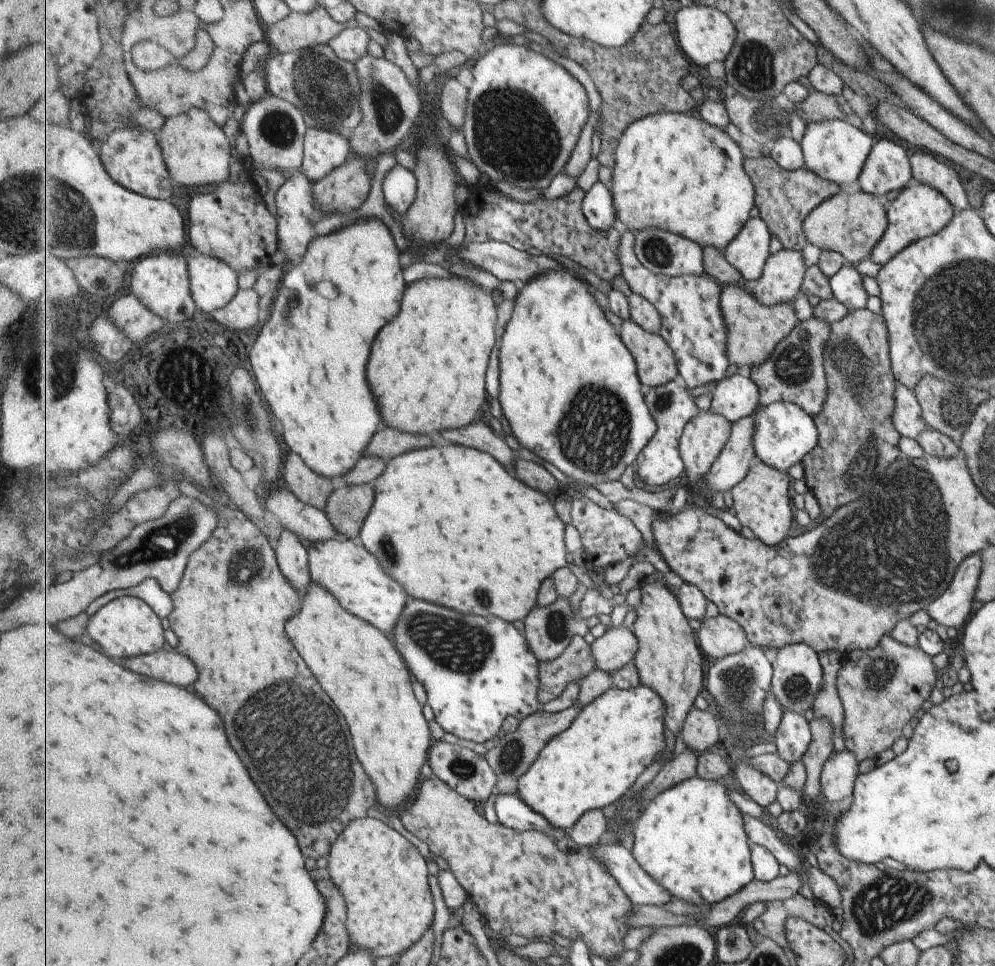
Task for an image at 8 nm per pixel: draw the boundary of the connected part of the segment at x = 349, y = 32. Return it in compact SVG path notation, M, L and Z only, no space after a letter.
M352 23L347 25L345 30L338 34L329 45L339 58L356 63L363 56L367 56L369 40L371 38L365 32L364 27Z

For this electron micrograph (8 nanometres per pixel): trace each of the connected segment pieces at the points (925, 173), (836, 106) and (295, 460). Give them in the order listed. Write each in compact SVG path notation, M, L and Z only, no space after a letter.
M918 150L909 156L908 161L911 178L937 190L955 211L967 209L967 198L957 173L947 166L945 160Z
M810 90L803 102L793 102L792 108L785 113L786 118L790 113L800 117L805 126L811 122L827 122L827 120L842 120L855 128L863 129L861 119L853 113L849 104L841 95L826 95L819 91Z
M289 453L283 463L284 481L299 500L325 511L333 491L338 487L335 479L311 470L302 456Z

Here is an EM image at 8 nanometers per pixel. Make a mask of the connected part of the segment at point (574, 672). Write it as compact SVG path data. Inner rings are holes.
M577 634L555 662L541 662L539 702L544 707L573 682L583 682L597 667L592 645Z

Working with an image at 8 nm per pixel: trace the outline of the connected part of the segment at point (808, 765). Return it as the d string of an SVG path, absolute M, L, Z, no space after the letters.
M825 718L810 720L811 742L803 754L803 768L806 772L803 794L810 800L815 801L819 795L819 775L825 760L829 758L833 746L831 736L833 728Z

